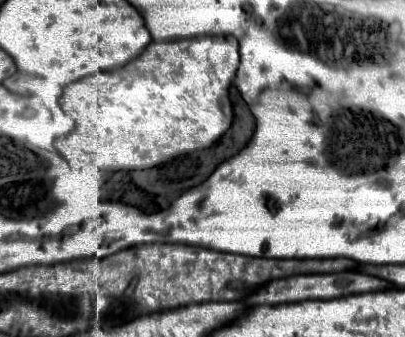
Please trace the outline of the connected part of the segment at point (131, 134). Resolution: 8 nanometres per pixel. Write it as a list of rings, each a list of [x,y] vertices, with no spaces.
[[[231,35],[151,41],[131,63],[115,71],[99,71],[63,89],[59,103],[73,117],[75,129],[55,147],[63,155],[71,149],[87,153],[101,171],[151,169],[179,155],[207,149],[233,123],[229,87],[237,67],[237,39]]]

